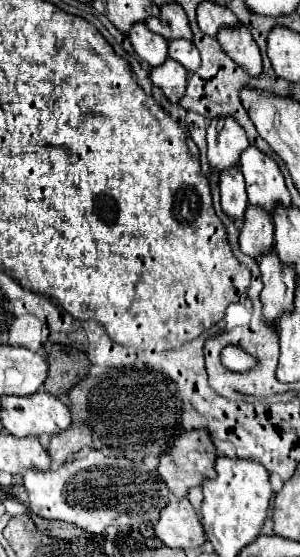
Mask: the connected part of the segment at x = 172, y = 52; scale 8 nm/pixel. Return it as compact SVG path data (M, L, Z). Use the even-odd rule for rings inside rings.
M187 39L169 41L169 57L179 61L187 71L195 71L195 67L199 67L199 63L201 63L197 47Z

